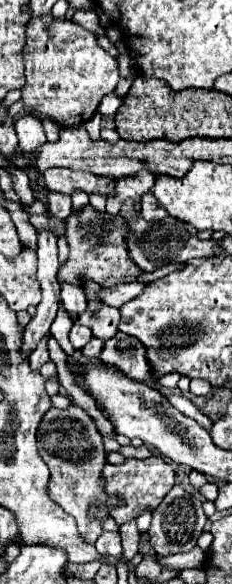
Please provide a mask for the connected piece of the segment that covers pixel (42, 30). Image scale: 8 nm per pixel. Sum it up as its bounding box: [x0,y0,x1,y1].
[21,17,119,127]

